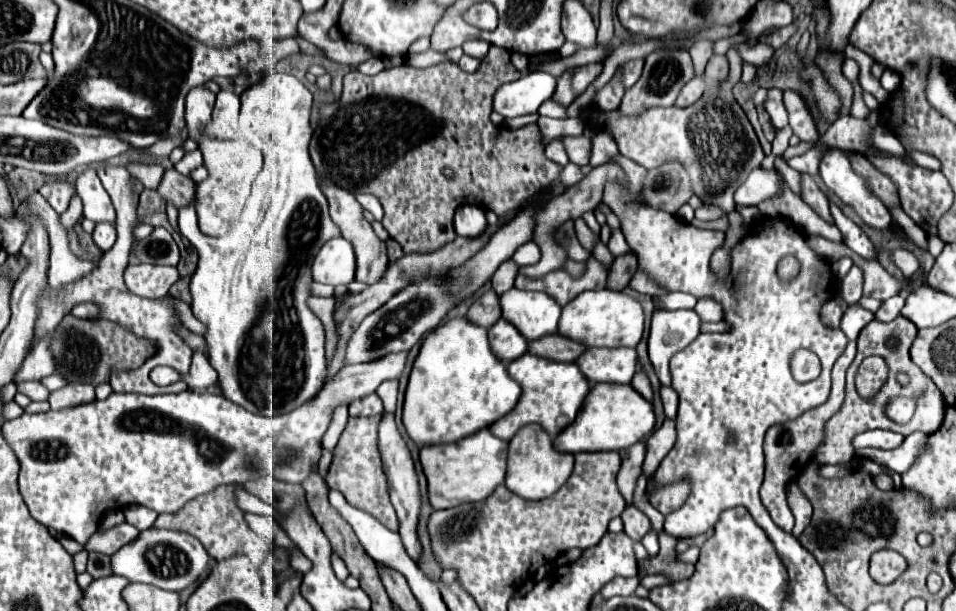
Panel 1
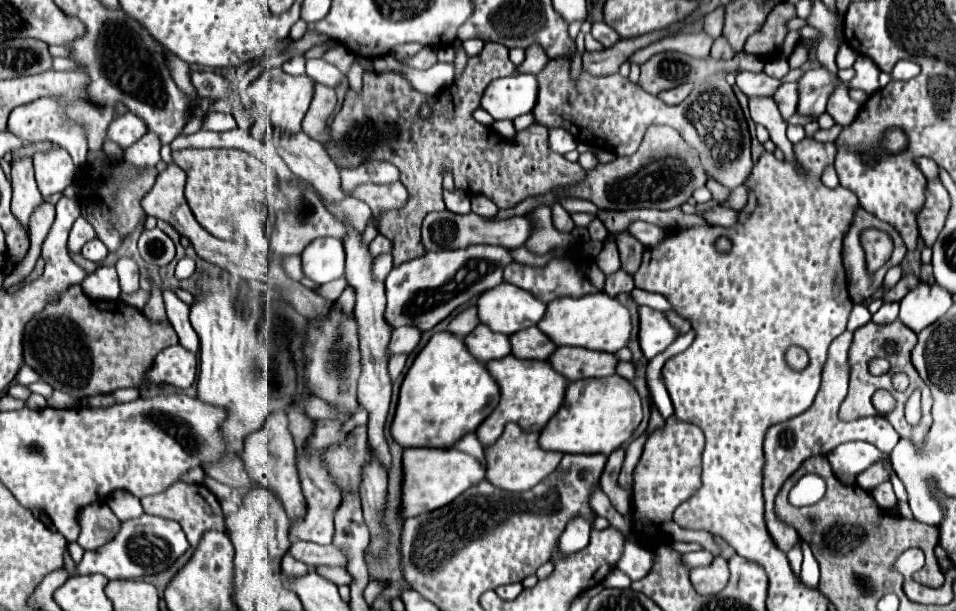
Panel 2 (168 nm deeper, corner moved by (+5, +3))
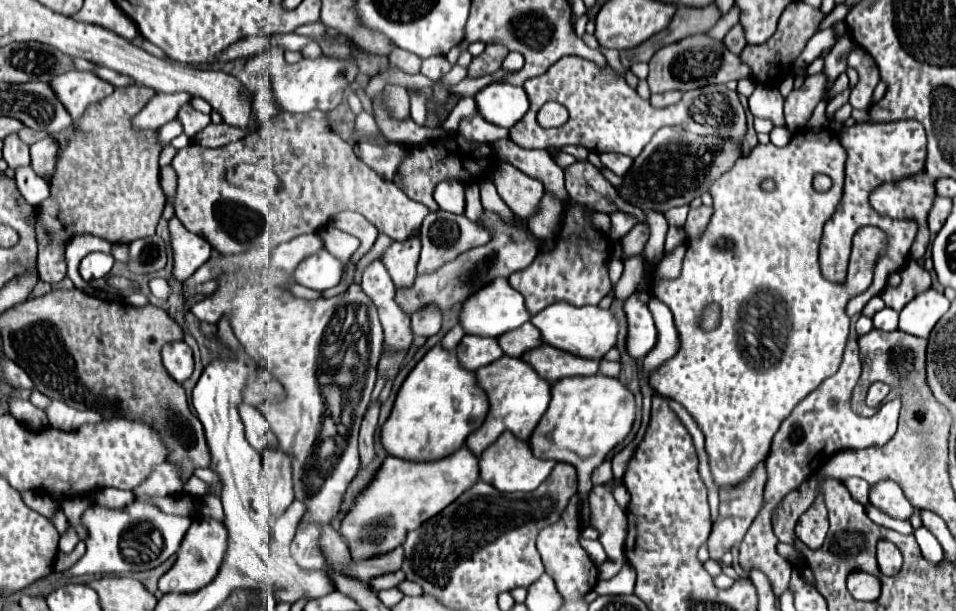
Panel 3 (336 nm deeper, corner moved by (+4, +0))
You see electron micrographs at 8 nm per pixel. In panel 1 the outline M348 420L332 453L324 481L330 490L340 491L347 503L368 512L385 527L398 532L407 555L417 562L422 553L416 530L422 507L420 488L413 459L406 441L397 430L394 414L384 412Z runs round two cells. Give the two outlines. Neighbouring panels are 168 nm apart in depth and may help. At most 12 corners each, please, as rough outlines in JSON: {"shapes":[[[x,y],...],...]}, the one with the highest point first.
{"shapes":[[[382,413],[378,449],[407,555],[422,553],[420,488],[393,413]],[[382,414],[349,418],[324,477],[398,532],[378,449]]]}

